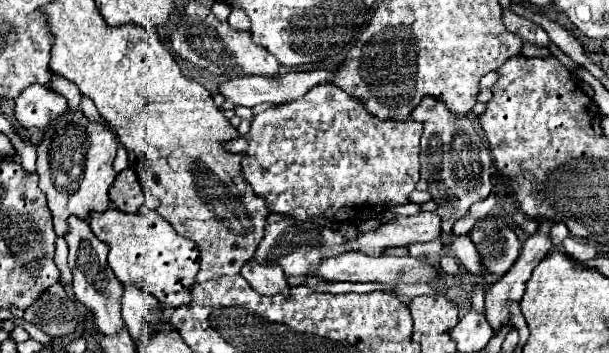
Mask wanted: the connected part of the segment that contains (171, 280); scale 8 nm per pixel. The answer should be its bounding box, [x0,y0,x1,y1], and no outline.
[88,208,200,308]

